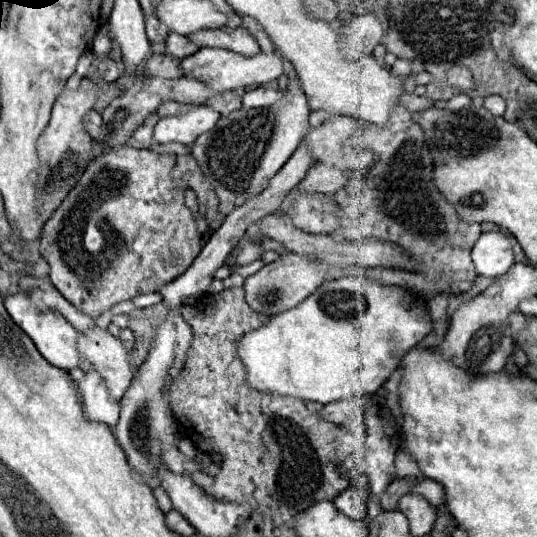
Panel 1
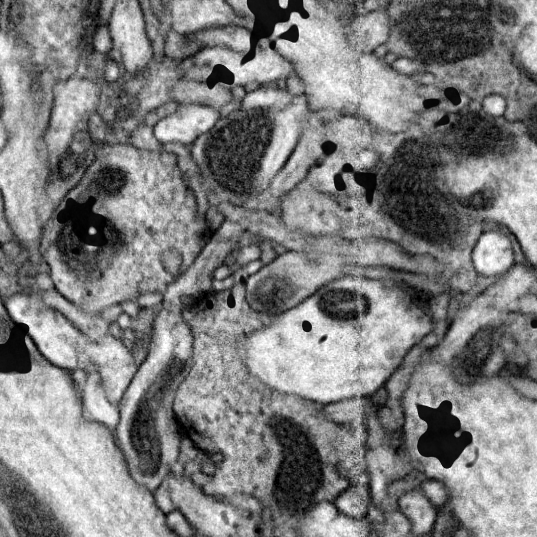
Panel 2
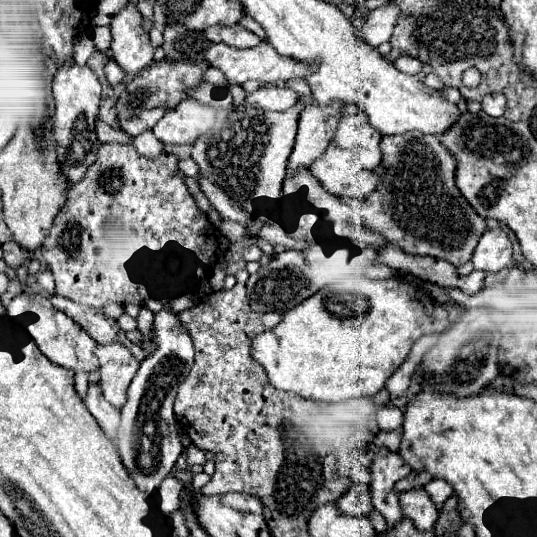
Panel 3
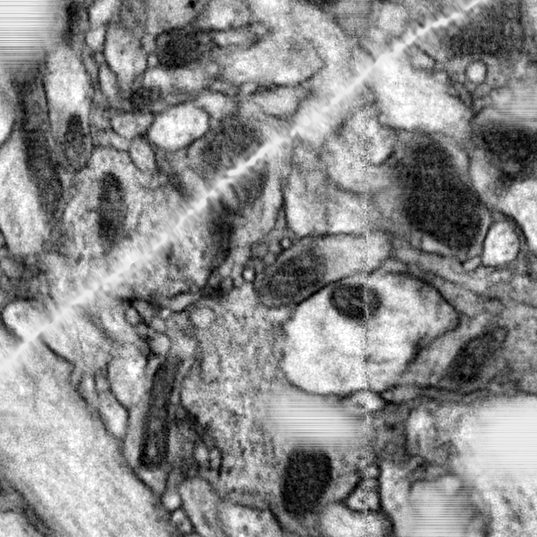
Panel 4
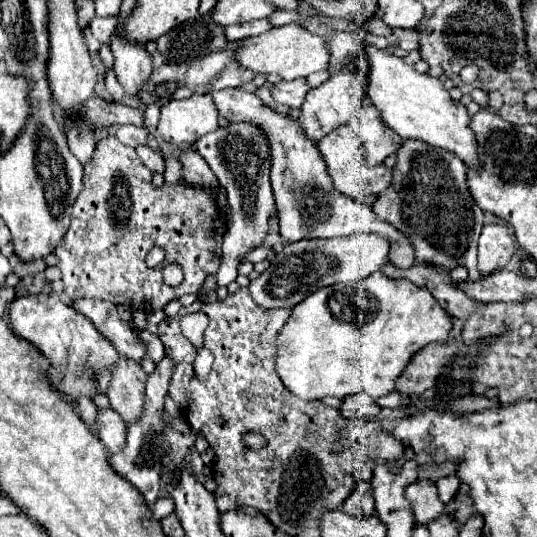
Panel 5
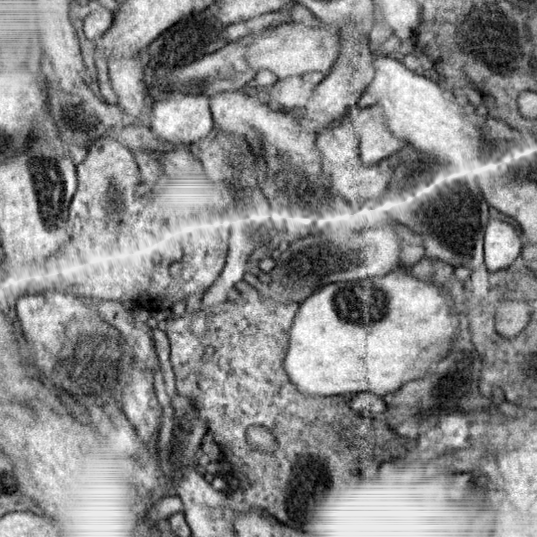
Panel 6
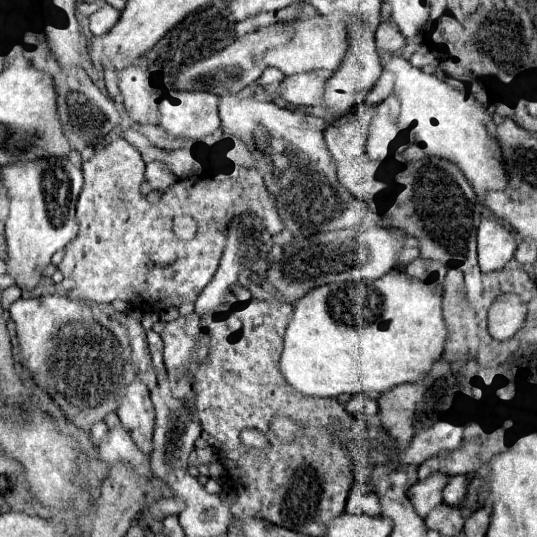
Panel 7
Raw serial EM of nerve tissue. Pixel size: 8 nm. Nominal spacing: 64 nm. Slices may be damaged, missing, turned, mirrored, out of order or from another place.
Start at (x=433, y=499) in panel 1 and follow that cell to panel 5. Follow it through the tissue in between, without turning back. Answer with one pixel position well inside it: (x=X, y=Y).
(x=448, y=487)

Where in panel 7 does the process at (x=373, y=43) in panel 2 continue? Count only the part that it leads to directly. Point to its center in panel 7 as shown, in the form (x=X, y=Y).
(x=411, y=10)

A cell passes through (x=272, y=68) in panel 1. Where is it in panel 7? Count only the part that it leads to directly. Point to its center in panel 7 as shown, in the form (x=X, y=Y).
(x=321, y=43)

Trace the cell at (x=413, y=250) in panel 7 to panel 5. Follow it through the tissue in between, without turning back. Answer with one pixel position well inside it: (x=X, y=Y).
(x=309, y=207)

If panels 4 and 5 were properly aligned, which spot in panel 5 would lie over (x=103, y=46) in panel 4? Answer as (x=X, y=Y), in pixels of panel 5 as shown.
(x=110, y=42)

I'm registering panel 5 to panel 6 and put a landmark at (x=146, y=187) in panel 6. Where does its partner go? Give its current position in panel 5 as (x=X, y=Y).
(x=152, y=185)

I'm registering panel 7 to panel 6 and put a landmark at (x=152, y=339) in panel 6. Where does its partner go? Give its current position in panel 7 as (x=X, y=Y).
(x=146, y=341)

